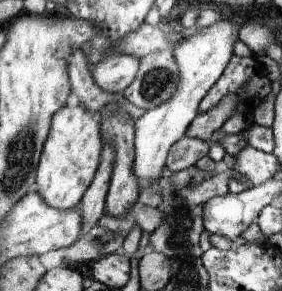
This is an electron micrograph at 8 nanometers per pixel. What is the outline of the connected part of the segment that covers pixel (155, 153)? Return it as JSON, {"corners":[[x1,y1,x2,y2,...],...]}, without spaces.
{"corners":[[221,17,220,20,215,20,213,25,206,28,201,28,194,35,182,38,174,45,174,58,178,65,178,82,173,92,166,102,160,103,157,107,147,110,144,115,135,120,136,123,136,138,134,141,136,149,136,158,134,159,133,171,138,179,140,190,145,187,153,179,160,179,161,171,166,167,166,159,171,146,181,137,185,136,187,127,191,125,191,121,198,114,198,105,201,103,205,94,215,85,217,79,223,75,223,70,227,67,231,56,234,54,234,45,238,40,238,31,241,26,230,20]]}

